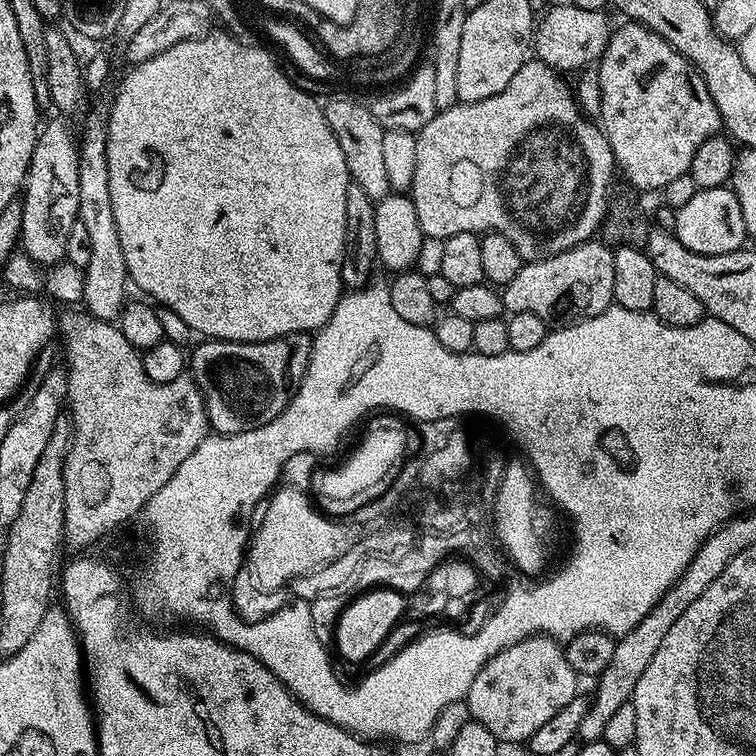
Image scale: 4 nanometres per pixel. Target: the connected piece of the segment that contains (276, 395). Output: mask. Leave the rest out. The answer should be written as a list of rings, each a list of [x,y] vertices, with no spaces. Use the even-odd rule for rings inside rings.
[[[306,332],[253,344],[211,338],[200,343],[204,344],[197,343],[190,352],[190,375],[204,396],[211,431],[222,436],[254,430],[278,418],[294,398],[312,353],[312,336]]]

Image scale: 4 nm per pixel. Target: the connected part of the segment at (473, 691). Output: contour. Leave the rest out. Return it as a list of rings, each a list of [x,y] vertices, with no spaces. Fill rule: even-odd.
[[[531,636],[514,646],[506,646],[506,650],[494,654],[494,658],[478,670],[478,678],[474,678],[470,686],[466,703],[472,719],[486,726],[501,745],[523,745],[534,730],[550,722],[562,706],[578,695],[576,683],[578,677],[570,662],[566,662],[564,644],[551,636]]]

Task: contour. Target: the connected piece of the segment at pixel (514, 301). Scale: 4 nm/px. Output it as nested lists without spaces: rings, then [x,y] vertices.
[[[599,239],[574,246],[546,260],[521,263],[518,274],[503,285],[504,307],[509,313],[533,312],[538,318],[552,322],[555,316],[587,318],[597,316],[613,307],[614,258],[613,249]]]

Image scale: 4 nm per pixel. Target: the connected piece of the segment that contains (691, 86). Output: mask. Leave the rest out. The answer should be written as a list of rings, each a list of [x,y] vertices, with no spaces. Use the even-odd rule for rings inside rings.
[[[624,22],[620,29],[613,31],[608,37],[608,45],[606,50],[600,56],[598,61],[600,67],[600,120],[604,136],[608,140],[610,150],[616,159],[616,167],[629,180],[631,187],[636,190],[640,188],[656,188],[662,190],[670,182],[674,182],[674,178],[682,178],[688,175],[688,167],[694,158],[694,153],[698,150],[698,146],[702,146],[702,142],[706,142],[706,138],[717,135],[721,131],[722,125],[720,115],[718,114],[718,106],[714,106],[714,98],[710,98],[710,90],[706,88],[706,82],[702,78],[702,74],[695,66],[691,64],[684,55],[678,50],[674,50],[674,46],[670,46],[670,42],[666,42],[666,38],[662,38],[658,34],[654,34],[654,30],[650,30],[646,26],[635,22]]]

